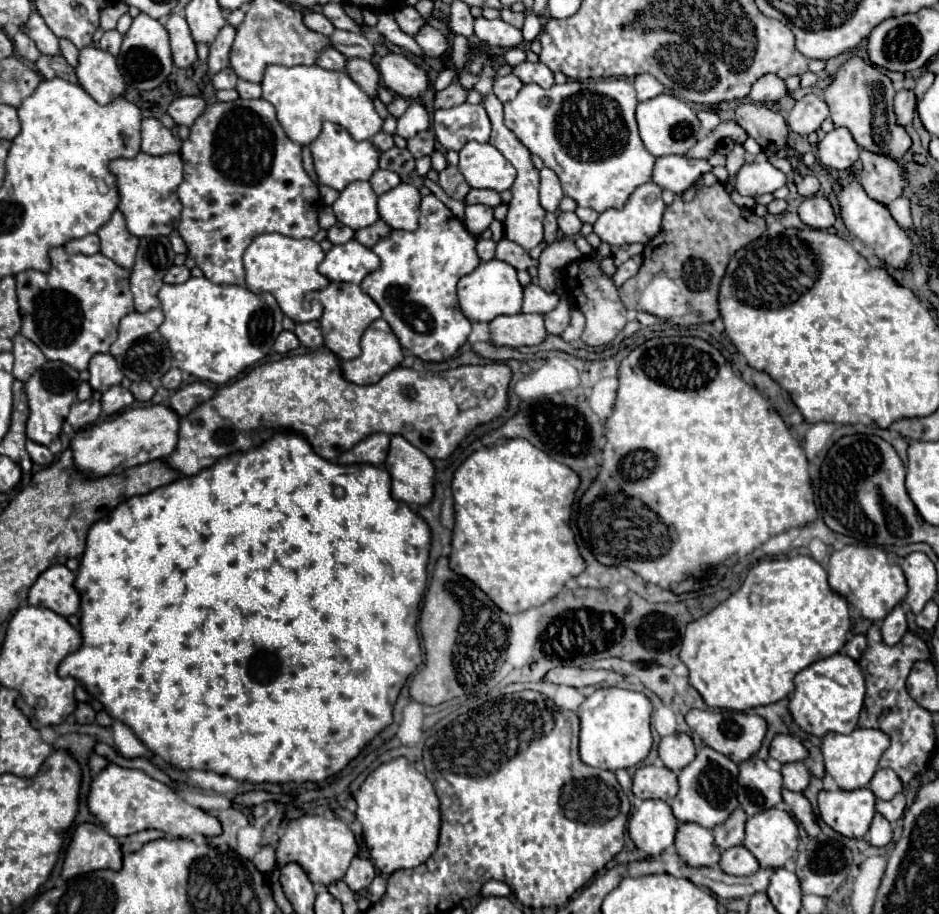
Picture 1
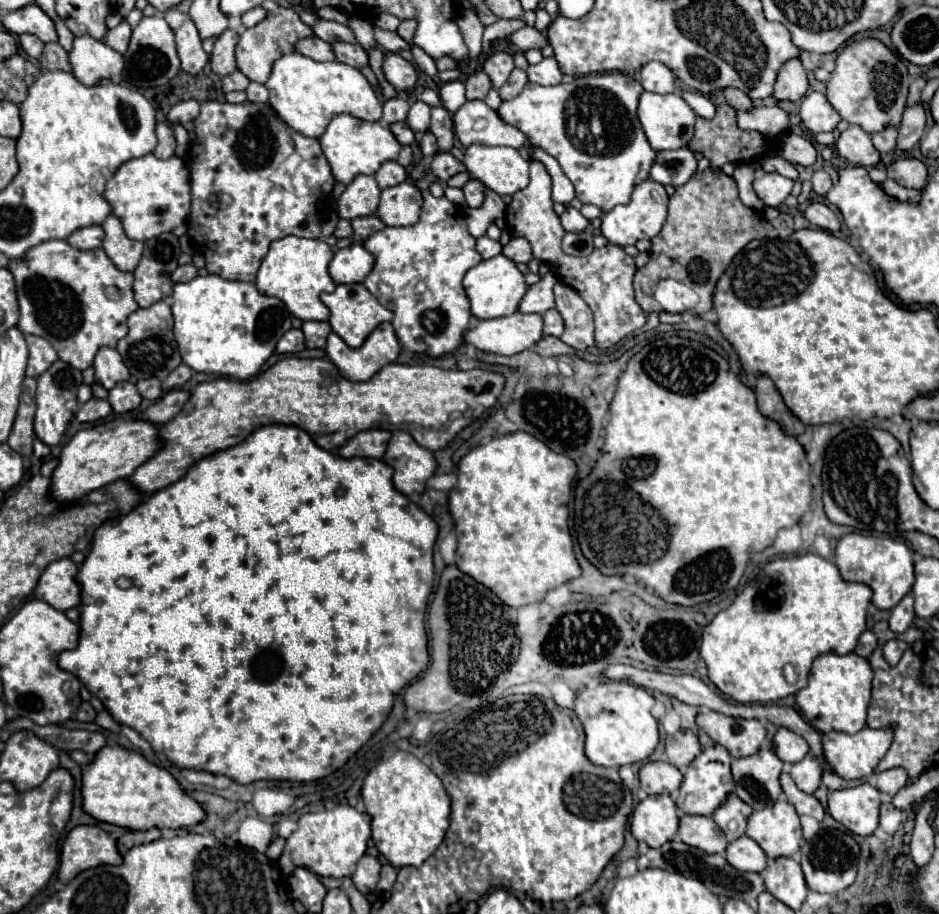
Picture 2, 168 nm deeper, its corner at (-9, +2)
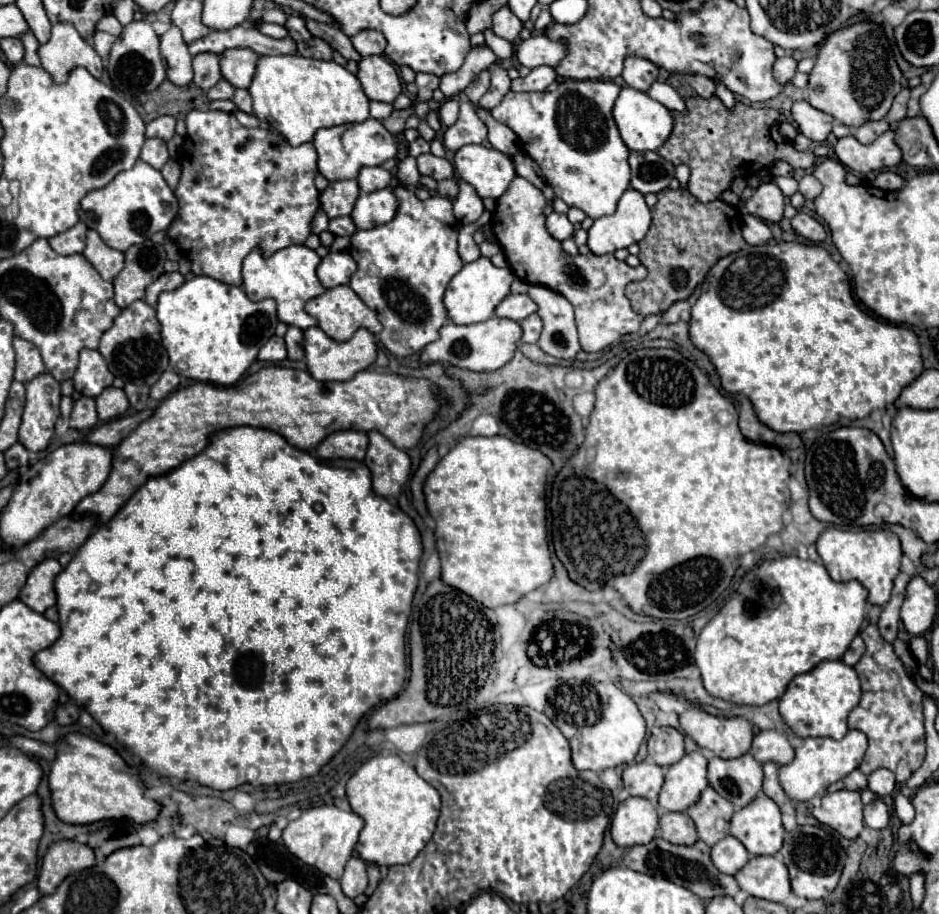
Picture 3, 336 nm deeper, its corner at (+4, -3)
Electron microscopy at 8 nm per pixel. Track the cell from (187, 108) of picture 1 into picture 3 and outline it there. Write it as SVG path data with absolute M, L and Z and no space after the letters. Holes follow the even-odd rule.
M162 115L146 125L146 137L158 137L162 141L170 141L174 135L176 119L170 115Z

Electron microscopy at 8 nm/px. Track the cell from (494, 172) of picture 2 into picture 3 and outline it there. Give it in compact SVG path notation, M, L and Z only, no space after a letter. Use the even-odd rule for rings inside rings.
M466 145L458 149L454 167L464 181L476 187L476 193L482 199L502 197L516 177L510 157L484 145Z

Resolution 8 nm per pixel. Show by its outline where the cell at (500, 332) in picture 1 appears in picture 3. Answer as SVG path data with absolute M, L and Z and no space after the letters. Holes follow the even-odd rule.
M492 315L488 321L474 323L474 325L456 325L456 323L446 323L440 329L440 339L430 343L422 351L422 361L424 363L446 363L450 361L452 365L470 369L470 371L494 371L506 365L516 351L518 341L522 339L522 327L520 323L512 319L502 319Z

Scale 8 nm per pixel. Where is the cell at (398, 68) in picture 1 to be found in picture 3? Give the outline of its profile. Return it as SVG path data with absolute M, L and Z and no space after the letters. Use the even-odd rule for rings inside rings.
M370 55L358 63L358 79L372 101L392 103L402 93L396 67L384 55Z

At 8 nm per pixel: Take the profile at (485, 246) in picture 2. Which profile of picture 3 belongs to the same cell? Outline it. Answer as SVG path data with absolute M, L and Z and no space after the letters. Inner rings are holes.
M486 210L478 221L460 227L458 253L460 253L464 263L472 263L472 261L476 261L480 257L480 249L478 249L478 245L476 245L476 241L473 239L473 234L474 231L480 229L480 226L490 223L491 216L492 214Z

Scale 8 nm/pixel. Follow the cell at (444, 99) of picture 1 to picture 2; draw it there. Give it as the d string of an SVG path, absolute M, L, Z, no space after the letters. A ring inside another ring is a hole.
M475 72L465 80L465 88L467 88L467 100L483 100L487 92L493 88L493 82L485 72Z

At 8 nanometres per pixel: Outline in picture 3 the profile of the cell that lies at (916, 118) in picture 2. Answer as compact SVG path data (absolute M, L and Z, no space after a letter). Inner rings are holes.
M888 129L880 135L872 145L862 145L852 135L838 139L834 145L834 153L842 165L856 173L870 173L892 167L900 163L902 151L898 151L898 143L894 143L894 131Z

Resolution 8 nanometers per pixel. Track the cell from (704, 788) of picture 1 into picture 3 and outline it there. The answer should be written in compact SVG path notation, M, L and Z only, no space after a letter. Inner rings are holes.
M686 753L674 763L660 791L660 807L664 811L686 811L698 803L702 791L708 787L708 759L700 753Z

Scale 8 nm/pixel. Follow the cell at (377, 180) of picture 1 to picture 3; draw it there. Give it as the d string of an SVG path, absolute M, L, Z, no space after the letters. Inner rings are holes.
M364 167L364 169L360 169L358 185L360 185L362 193L372 193L378 189L386 189L390 185L390 179L392 179L392 175L384 167Z

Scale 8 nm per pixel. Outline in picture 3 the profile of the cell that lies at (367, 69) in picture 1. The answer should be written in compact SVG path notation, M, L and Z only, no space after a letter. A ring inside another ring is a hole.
M312 37L310 41L298 43L298 53L300 53L302 57L312 57L312 59L324 59L324 61L330 61L334 49L332 49L326 41Z

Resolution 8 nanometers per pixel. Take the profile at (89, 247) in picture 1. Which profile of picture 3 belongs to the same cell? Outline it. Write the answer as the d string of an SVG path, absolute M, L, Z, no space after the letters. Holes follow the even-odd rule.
M78 221L74 227L70 227L68 231L56 235L50 239L50 247L60 253L60 255L74 255L74 253L82 253L86 247L86 231L88 227Z

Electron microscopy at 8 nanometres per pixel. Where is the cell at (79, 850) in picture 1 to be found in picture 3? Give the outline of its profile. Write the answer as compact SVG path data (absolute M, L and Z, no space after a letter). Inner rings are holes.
M70 839L56 841L48 847L48 851L42 859L38 891L42 895L54 893L66 875L94 867L94 865L96 865L96 859L94 859L94 851L90 851L90 847L70 841Z

